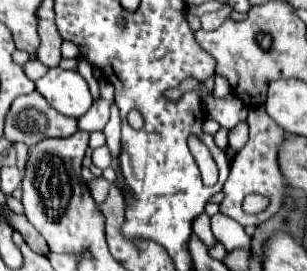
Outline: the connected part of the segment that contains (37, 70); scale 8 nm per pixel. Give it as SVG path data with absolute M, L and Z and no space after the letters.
M29 60L25 66L23 66L23 70L25 70L25 74L31 78L31 80L37 80L37 78L41 78L45 72L47 72L47 68L39 62L39 60Z

